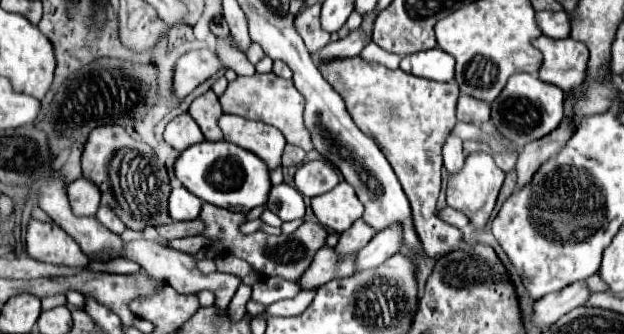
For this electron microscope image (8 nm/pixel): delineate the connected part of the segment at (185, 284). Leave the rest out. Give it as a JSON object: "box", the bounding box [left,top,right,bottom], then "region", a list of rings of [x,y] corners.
{"box":[124,240,242,310],"region":[[[134,240],[134,242],[128,242],[126,244],[126,250],[124,250],[124,258],[130,258],[134,262],[138,262],[140,266],[144,266],[144,270],[150,274],[150,276],[156,276],[160,280],[164,280],[166,284],[170,284],[174,290],[182,292],[182,294],[196,294],[198,290],[212,290],[216,294],[216,306],[220,310],[228,308],[236,288],[242,284],[242,280],[234,274],[222,274],[222,272],[214,272],[214,274],[202,274],[198,268],[196,268],[196,260],[184,252],[178,252],[178,250],[172,250],[172,248],[166,248],[162,244],[156,244],[152,240]]]}

